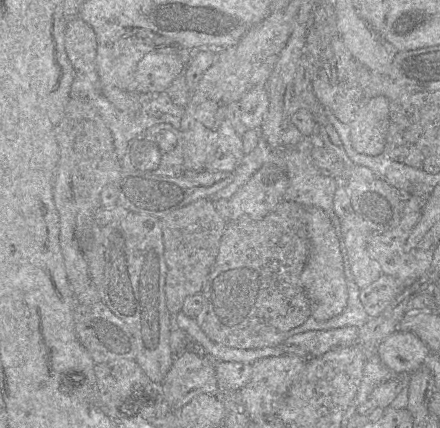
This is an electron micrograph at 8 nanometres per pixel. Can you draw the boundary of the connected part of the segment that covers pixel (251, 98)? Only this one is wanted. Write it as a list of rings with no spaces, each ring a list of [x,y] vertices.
[[[265,84],[250,89],[238,102],[240,119],[247,130],[259,129],[269,106]]]

